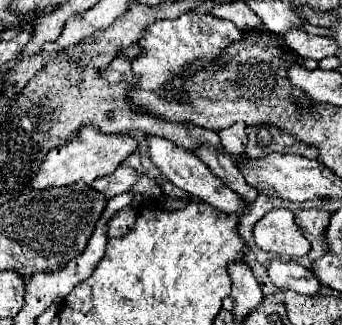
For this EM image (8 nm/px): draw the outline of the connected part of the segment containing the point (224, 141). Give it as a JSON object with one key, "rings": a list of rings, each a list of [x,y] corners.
{"rings":[[[235,123],[229,129],[221,129],[217,131],[221,137],[221,145],[229,155],[241,155],[245,151],[247,145],[247,133],[245,133],[245,125],[243,123]]]}

